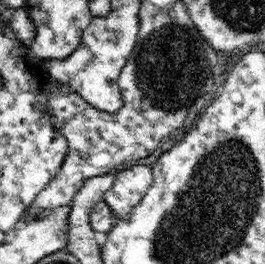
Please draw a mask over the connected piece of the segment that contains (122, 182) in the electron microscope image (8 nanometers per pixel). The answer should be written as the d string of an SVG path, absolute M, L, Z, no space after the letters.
M139 163L126 165L115 174L114 186L106 191L103 200L116 220L127 218L143 199L152 182L153 168Z

